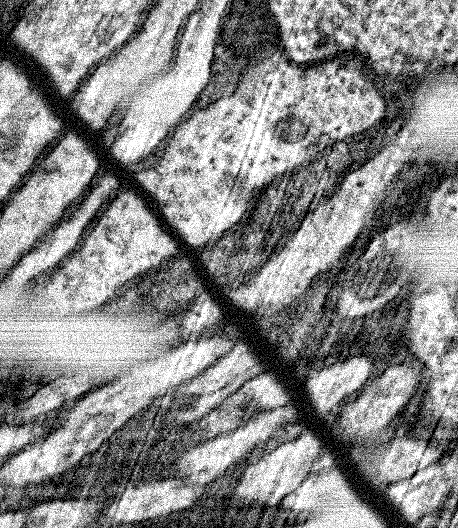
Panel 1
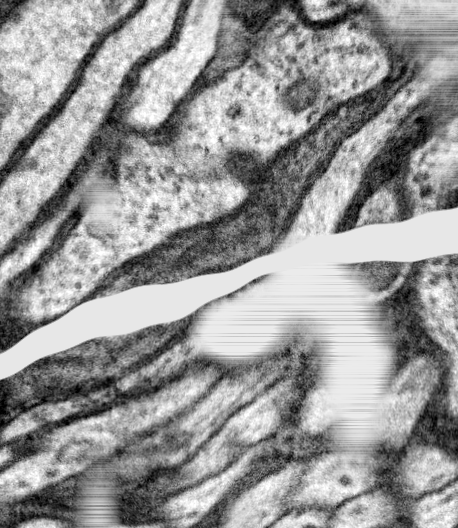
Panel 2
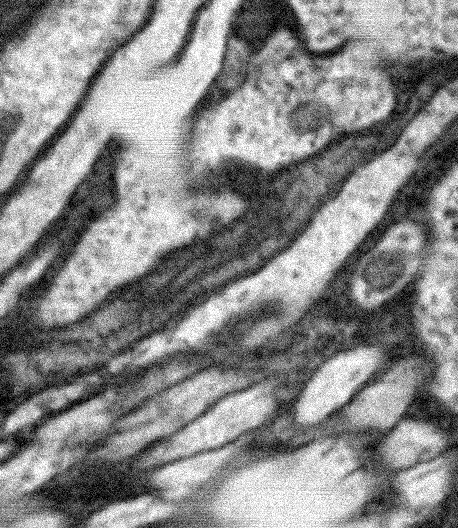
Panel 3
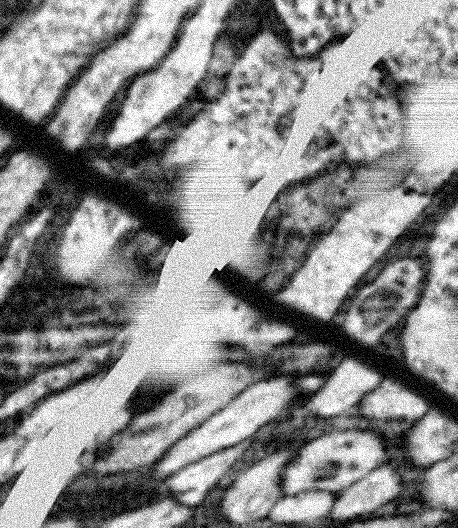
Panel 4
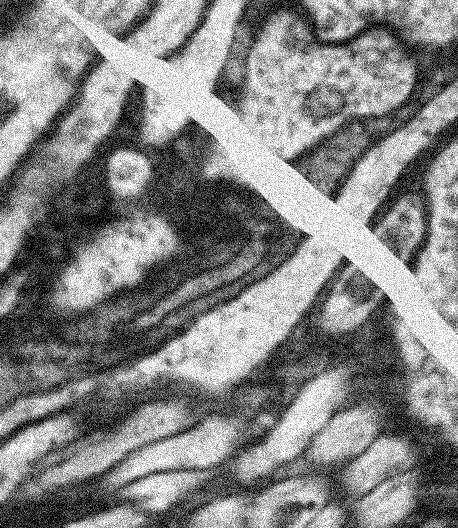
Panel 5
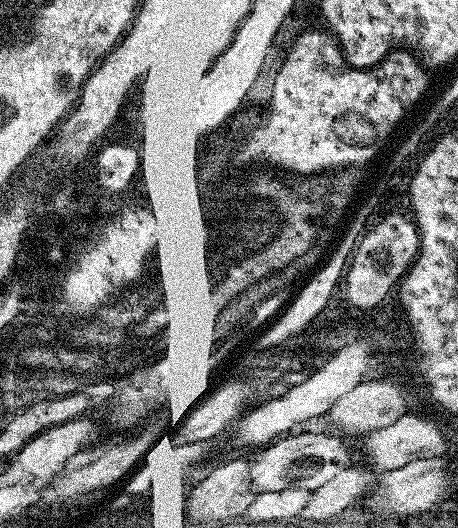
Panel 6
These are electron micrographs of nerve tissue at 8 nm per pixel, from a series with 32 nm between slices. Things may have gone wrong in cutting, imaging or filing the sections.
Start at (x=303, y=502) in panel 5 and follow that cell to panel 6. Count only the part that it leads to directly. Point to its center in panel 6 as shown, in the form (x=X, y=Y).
(x=302, y=463)

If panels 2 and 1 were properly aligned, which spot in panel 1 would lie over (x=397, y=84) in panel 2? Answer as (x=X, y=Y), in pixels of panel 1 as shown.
(x=397, y=124)

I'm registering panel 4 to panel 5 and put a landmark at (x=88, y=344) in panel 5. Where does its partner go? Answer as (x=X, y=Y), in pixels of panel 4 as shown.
(x=103, y=305)

